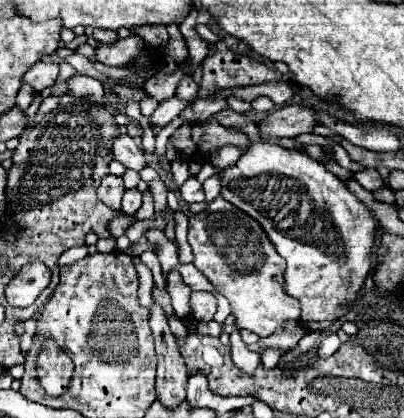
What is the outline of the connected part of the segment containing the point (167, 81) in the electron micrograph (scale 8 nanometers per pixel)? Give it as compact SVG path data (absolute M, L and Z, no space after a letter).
M180 69L172 74L158 72L145 81L144 90L161 102L175 95L176 88L183 77L184 74Z

